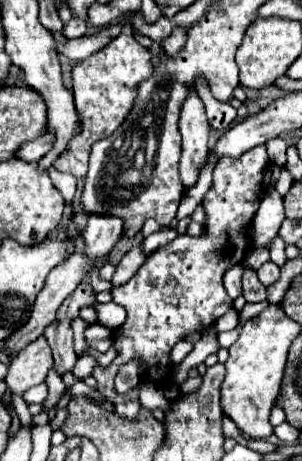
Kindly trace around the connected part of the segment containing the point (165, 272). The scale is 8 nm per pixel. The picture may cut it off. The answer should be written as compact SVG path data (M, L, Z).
M256 146L244 152L240 158L218 160L218 166L214 166L212 188L202 202L206 204L208 214L204 236L192 238L182 234L166 246L160 246L124 286L112 290L114 302L126 308L128 318L118 330L114 330L112 346L118 350L118 356L108 368L96 364L92 376L98 382L98 394L106 396L106 402L114 404L114 412L122 418L138 418L142 404L138 386L126 394L116 392L114 378L118 368L130 360L140 360L146 368L144 380L166 386L172 378L170 352L174 344L184 340L190 332L210 328L218 316L232 308L230 296L222 286L222 274L232 268L232 256L236 256L234 250L244 250L246 256L250 240L246 238L244 228L250 224L260 200L264 198L262 174L268 166L270 158L266 154L266 146Z

